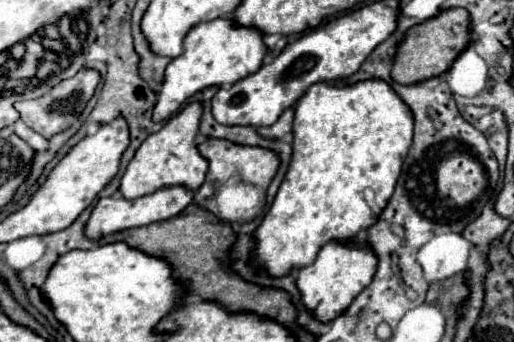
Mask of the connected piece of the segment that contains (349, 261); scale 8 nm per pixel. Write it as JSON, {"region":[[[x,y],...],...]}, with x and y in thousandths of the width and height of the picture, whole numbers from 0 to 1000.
{"region":[[[636,711],[617,740],[613,763],[601,781],[582,787],[574,804],[574,827],[586,857],[586,886],[593,892],[593,904],[609,909],[625,944],[640,944],[656,921],[663,921],[687,886],[687,874],[722,827],[730,781],[733,751],[714,716]]]}

